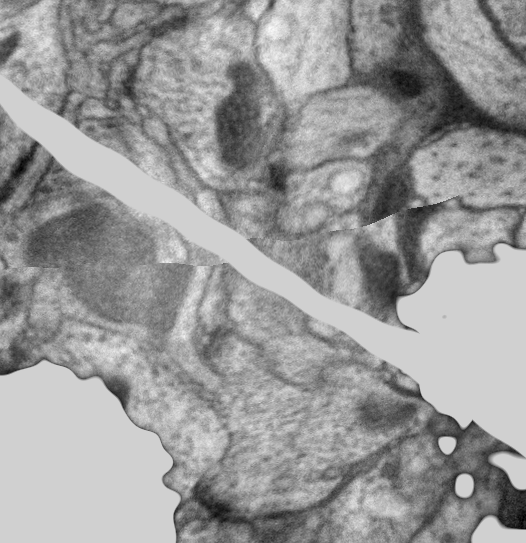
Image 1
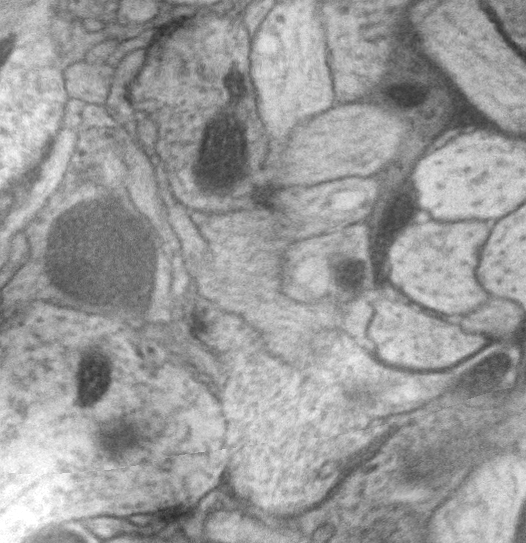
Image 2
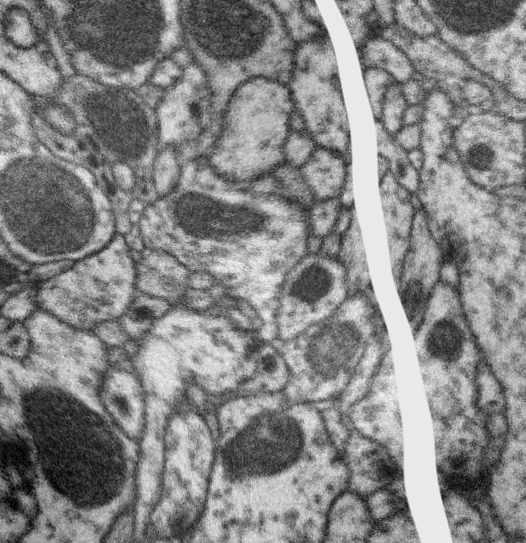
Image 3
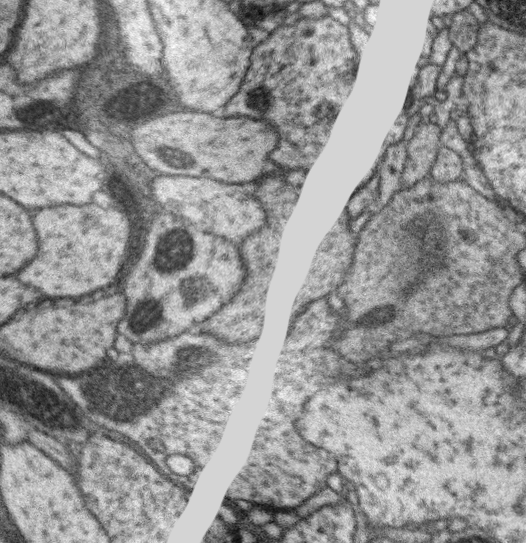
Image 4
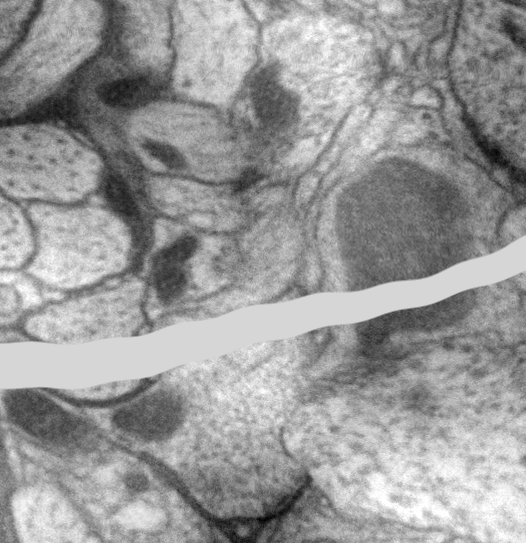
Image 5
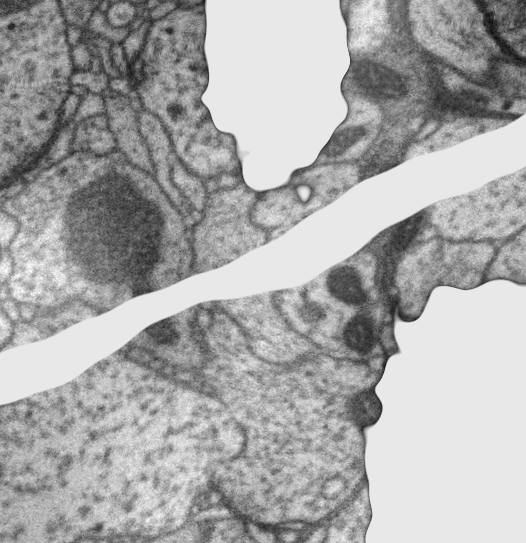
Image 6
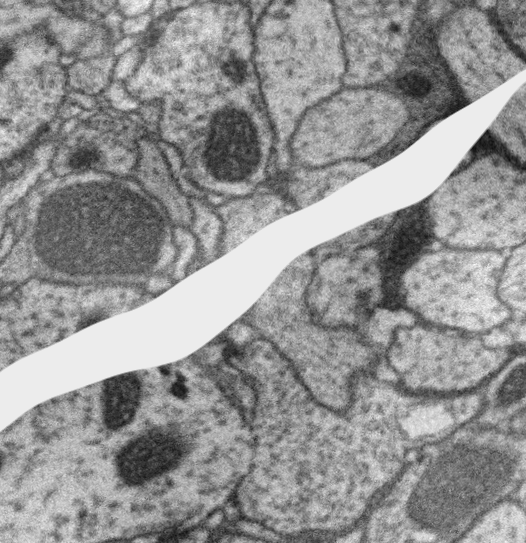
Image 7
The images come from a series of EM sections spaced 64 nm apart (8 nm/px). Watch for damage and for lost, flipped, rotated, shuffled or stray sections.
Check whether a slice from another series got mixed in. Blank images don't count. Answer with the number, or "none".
3

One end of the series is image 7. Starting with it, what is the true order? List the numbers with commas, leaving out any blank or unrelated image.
7, 2, 1, 5, 6, 4

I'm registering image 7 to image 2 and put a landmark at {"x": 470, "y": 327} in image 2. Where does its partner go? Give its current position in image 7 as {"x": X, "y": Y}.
{"x": 492, "y": 341}

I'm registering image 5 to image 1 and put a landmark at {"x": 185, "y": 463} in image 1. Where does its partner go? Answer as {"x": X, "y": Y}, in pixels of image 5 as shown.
{"x": 320, "y": 454}

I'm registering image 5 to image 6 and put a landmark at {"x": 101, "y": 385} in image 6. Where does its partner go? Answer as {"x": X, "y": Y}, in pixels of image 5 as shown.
{"x": 436, "y": 388}

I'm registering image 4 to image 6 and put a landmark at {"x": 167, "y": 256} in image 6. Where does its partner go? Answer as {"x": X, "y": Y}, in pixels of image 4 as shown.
{"x": 365, "y": 271}

